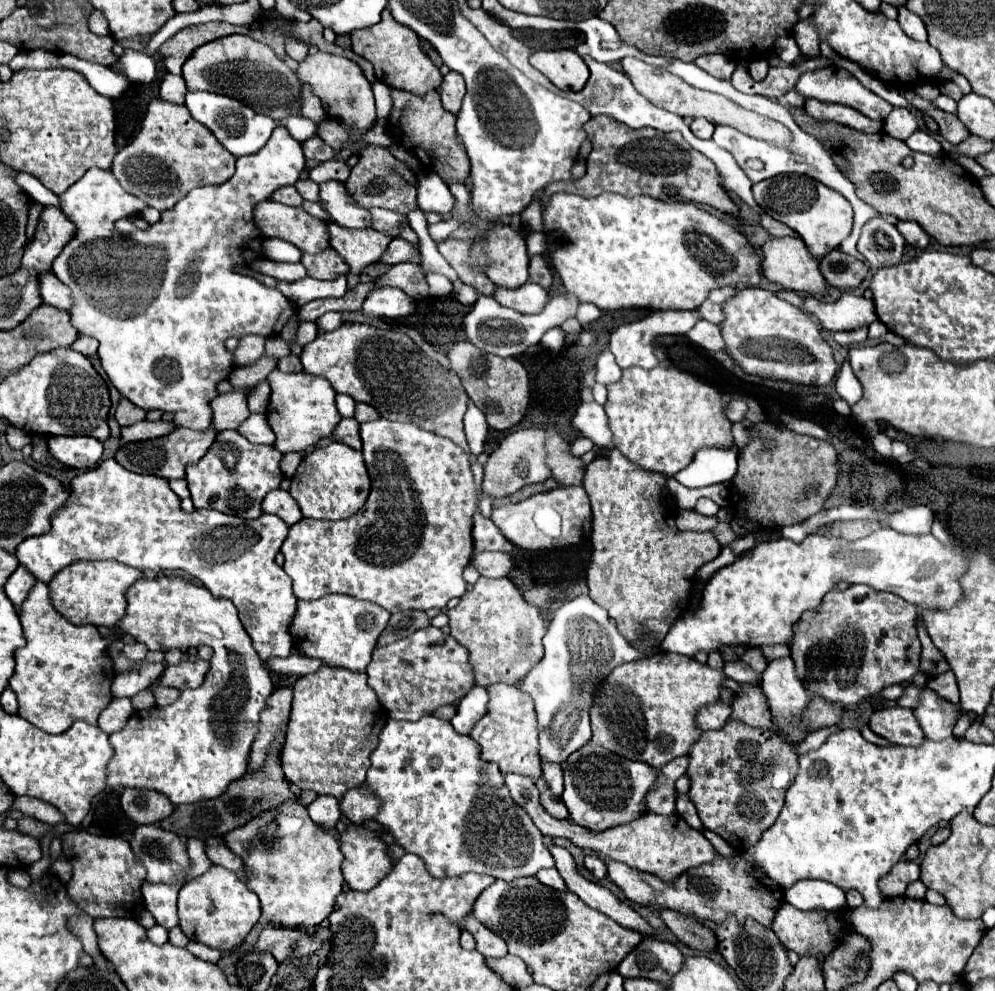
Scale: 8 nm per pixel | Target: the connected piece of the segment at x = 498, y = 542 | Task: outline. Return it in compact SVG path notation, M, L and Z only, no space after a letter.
M478 512L474 514L474 552L484 550L500 550L500 552L512 552L516 546L500 532L500 528L488 520L482 518Z

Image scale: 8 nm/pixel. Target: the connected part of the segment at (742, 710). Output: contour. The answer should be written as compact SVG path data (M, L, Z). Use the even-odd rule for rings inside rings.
M744 684L742 690L736 692L736 698L732 700L730 706L732 720L740 720L756 728L772 728L768 702L760 684Z

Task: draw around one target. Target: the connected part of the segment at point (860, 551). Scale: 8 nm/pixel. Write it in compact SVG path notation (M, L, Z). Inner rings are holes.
M880 528L874 534L862 540L844 540L838 536L808 536L802 544L794 544L792 540L768 540L758 542L750 552L738 556L734 564L720 568L714 578L710 578L702 592L700 608L690 616L680 616L666 638L662 640L662 648L668 652L678 652L694 658L696 652L714 652L722 646L774 646L788 644L792 640L792 626L800 620L806 610L818 608L824 594L830 592L838 582L848 584L868 584L876 590L898 594L914 606L934 608L934 610L950 610L960 600L964 600L964 592L960 586L960 578L966 574L968 558L954 546L942 544L932 534L902 534L894 532L894 528Z

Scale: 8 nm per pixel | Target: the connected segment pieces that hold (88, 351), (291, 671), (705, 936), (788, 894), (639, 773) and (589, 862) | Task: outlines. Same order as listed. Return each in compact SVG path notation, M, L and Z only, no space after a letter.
M78 336L78 340L72 344L72 350L84 354L84 356L94 356L98 350L98 340L90 338L90 336Z
M290 654L288 658L272 658L266 662L266 666L272 668L276 674L288 674L292 678L300 678L300 676L320 670L324 664L314 658L300 658L300 656Z
M662 910L660 914L666 926L674 932L674 936L678 936L678 940L684 942L686 946L696 948L696 950L712 950L712 952L716 950L716 934L708 926L688 916L682 916L678 912Z
M800 880L784 890L784 900L798 910L838 910L846 906L844 890L826 880Z
M586 744L574 752L562 764L562 770L566 784L562 802L570 812L570 820L592 832L602 832L640 818L644 814L644 800L658 782L658 770L646 762L626 760L594 744Z
M592 854L592 856L586 856L584 858L584 866L600 880L600 878L604 878L606 876L606 864L604 864L604 860L598 856L598 854Z

